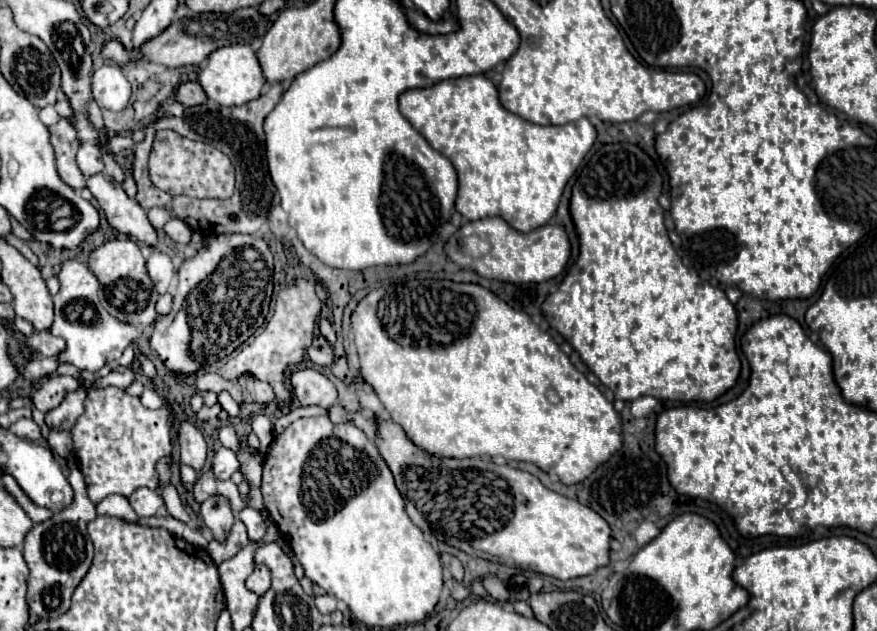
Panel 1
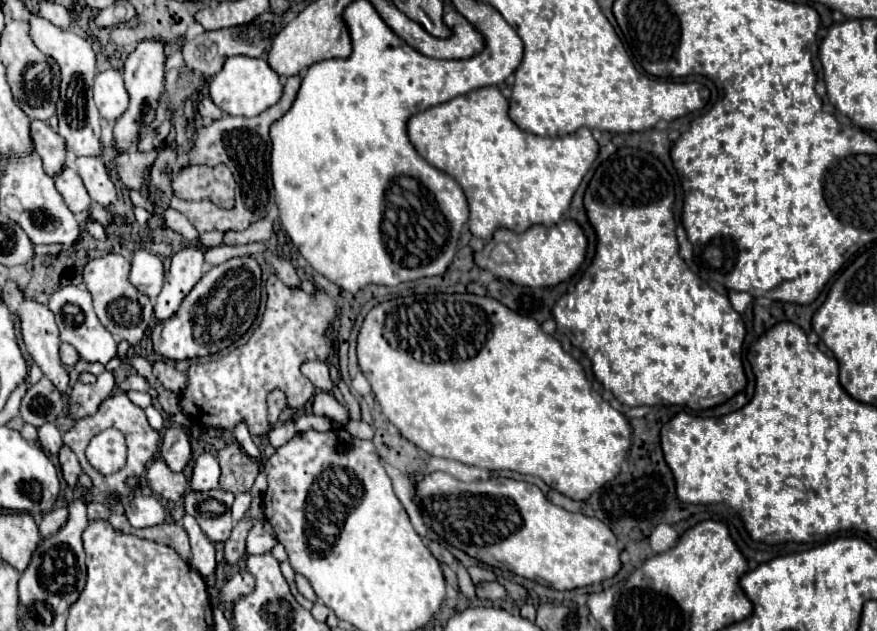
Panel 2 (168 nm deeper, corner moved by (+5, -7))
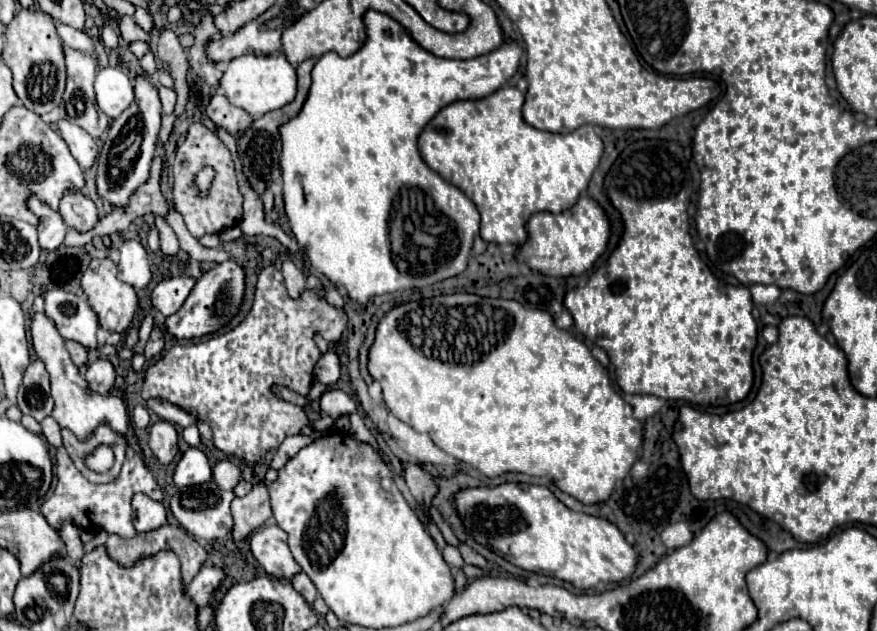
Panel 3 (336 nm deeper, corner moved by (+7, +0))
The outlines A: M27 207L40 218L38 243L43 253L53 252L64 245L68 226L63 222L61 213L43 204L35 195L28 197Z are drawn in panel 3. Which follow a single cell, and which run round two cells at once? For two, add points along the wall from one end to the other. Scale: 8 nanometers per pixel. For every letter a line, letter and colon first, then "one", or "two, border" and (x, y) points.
A: one

